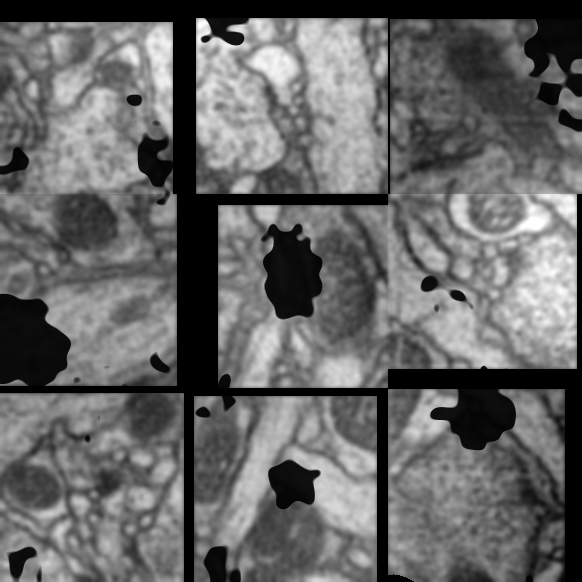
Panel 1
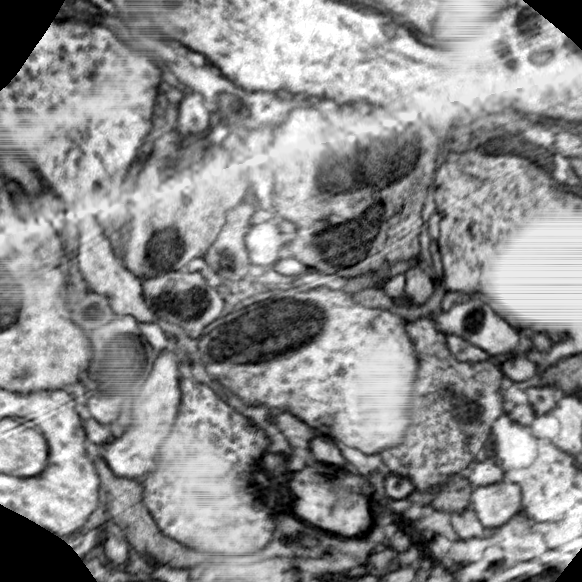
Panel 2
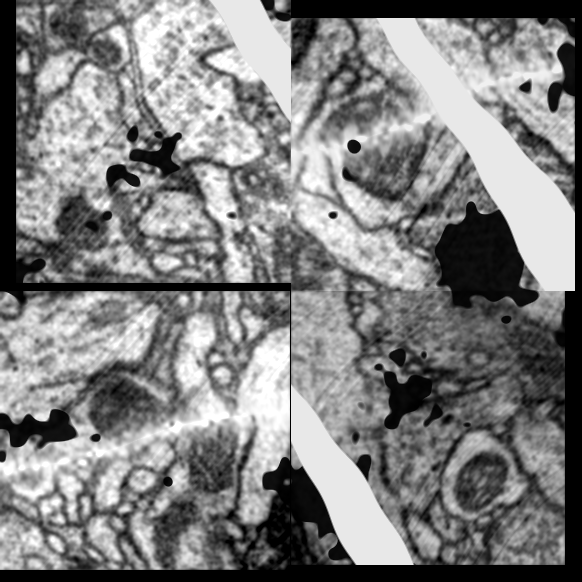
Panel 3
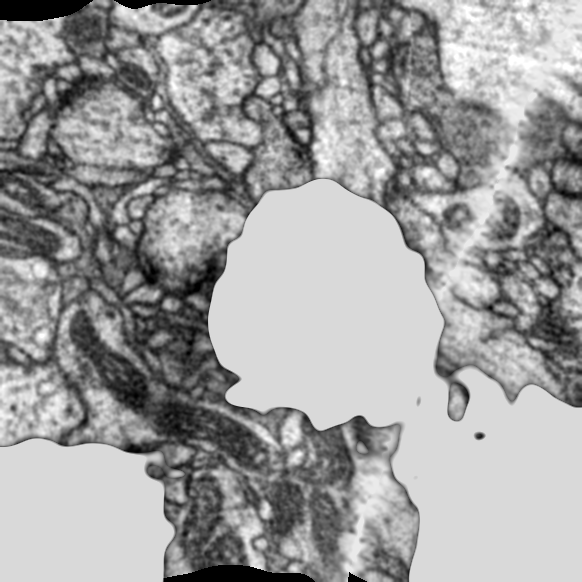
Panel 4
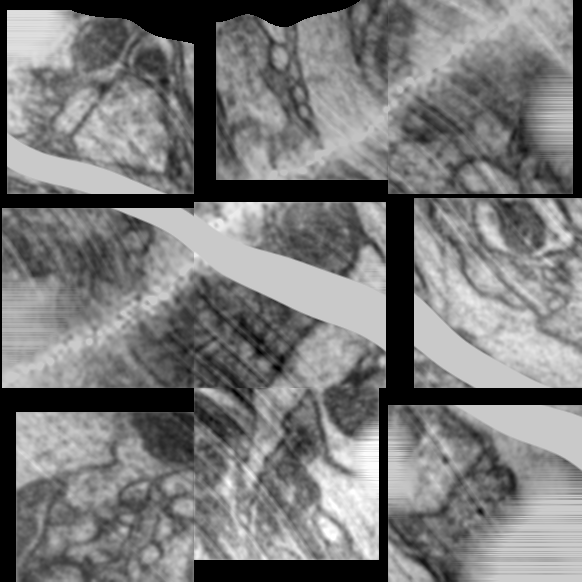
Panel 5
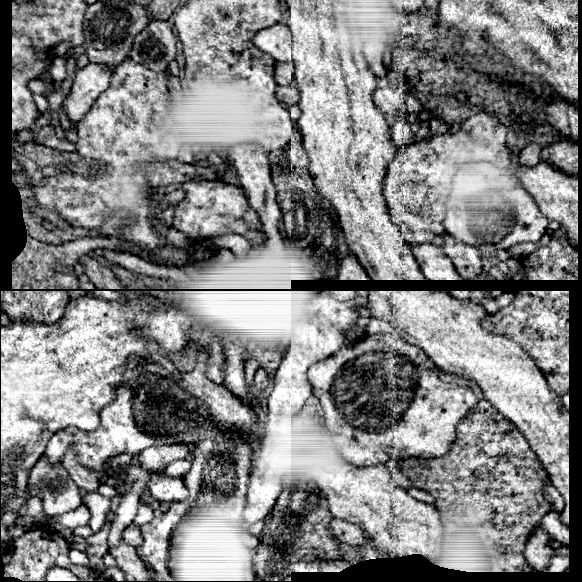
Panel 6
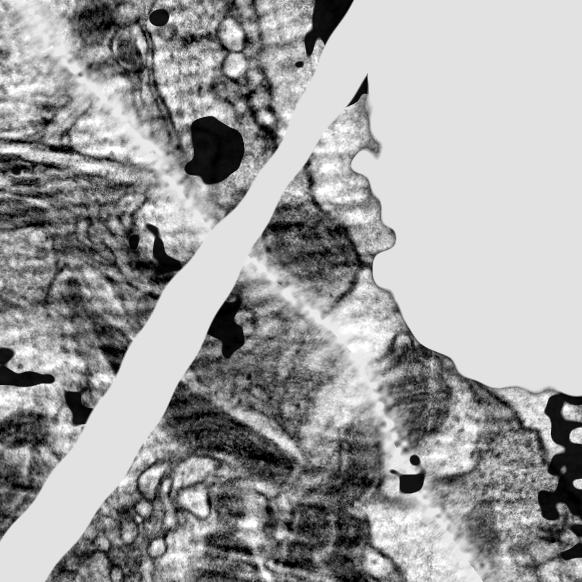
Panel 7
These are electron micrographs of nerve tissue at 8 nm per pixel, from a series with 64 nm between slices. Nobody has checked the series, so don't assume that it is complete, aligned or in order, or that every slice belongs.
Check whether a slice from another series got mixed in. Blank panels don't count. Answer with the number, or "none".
2

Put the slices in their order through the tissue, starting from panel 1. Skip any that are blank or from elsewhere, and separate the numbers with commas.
1, 3, 6, 5, 7, 4

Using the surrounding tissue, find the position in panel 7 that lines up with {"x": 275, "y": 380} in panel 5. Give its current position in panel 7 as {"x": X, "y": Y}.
{"x": 324, "y": 378}

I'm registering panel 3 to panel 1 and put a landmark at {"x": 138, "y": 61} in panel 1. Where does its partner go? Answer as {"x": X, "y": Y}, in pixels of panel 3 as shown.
{"x": 127, "y": 45}

